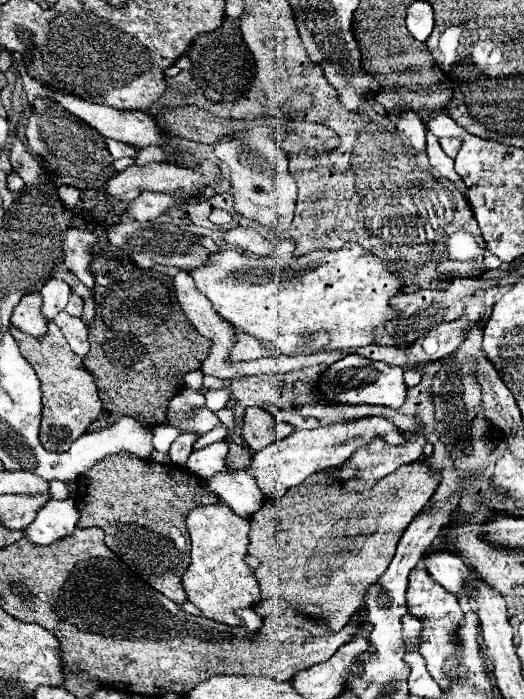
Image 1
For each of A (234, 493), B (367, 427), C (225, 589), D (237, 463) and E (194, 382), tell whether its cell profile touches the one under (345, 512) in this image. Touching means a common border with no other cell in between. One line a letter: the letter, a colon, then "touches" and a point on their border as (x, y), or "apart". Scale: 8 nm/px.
A: touches (258, 509)
B: touches (299, 484)
C: touches (258, 586)
D: apart
E: apart

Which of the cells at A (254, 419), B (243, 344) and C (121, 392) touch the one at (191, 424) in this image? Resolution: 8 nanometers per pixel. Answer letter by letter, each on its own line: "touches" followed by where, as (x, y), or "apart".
A: apart
B: apart
C: touches (169, 402)

